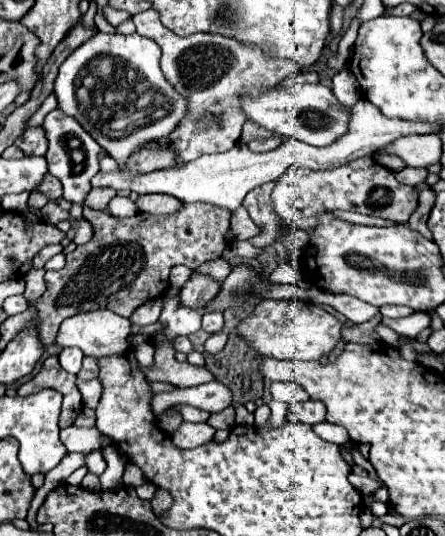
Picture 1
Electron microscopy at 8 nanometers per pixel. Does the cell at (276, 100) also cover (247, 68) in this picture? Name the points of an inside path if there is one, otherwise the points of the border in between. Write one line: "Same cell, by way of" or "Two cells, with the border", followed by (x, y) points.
Two cells, with the border (248, 120), (247, 116), (245, 115), (245, 112), (242, 110), (242, 104), (240, 100), (246, 96), (258, 97), (264, 90), (277, 86)

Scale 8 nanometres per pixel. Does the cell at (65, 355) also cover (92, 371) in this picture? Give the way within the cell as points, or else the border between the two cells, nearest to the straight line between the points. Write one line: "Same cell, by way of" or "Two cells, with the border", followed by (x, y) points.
Two cells, with the border (76, 374), (81, 370), (84, 356)

